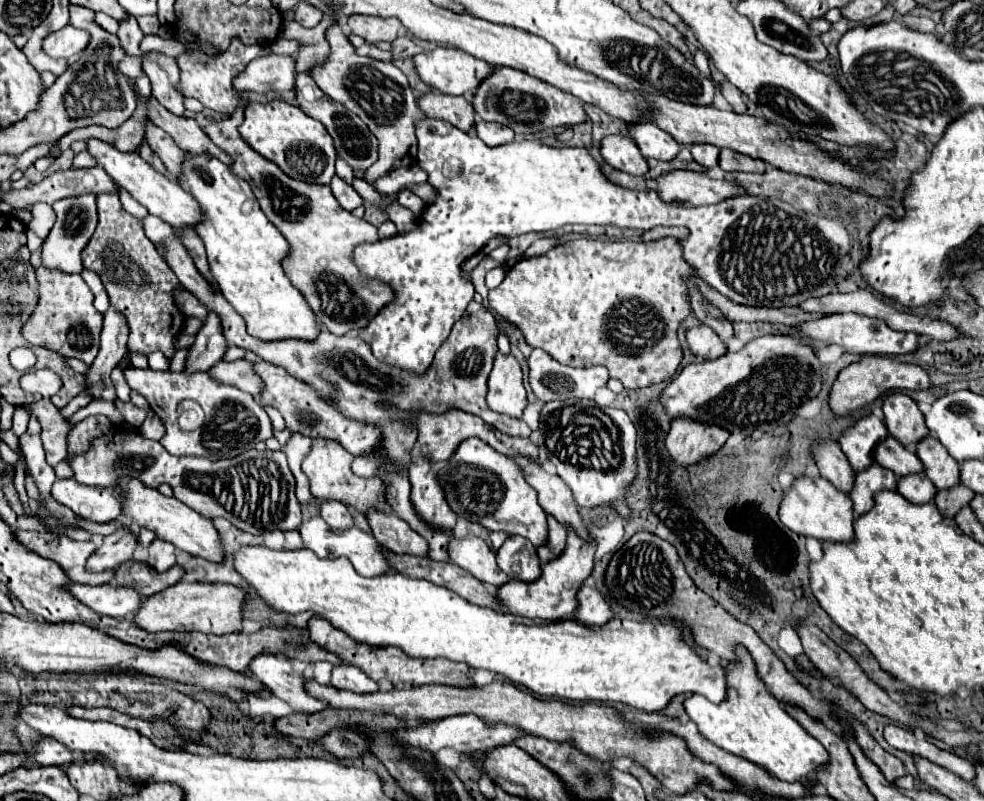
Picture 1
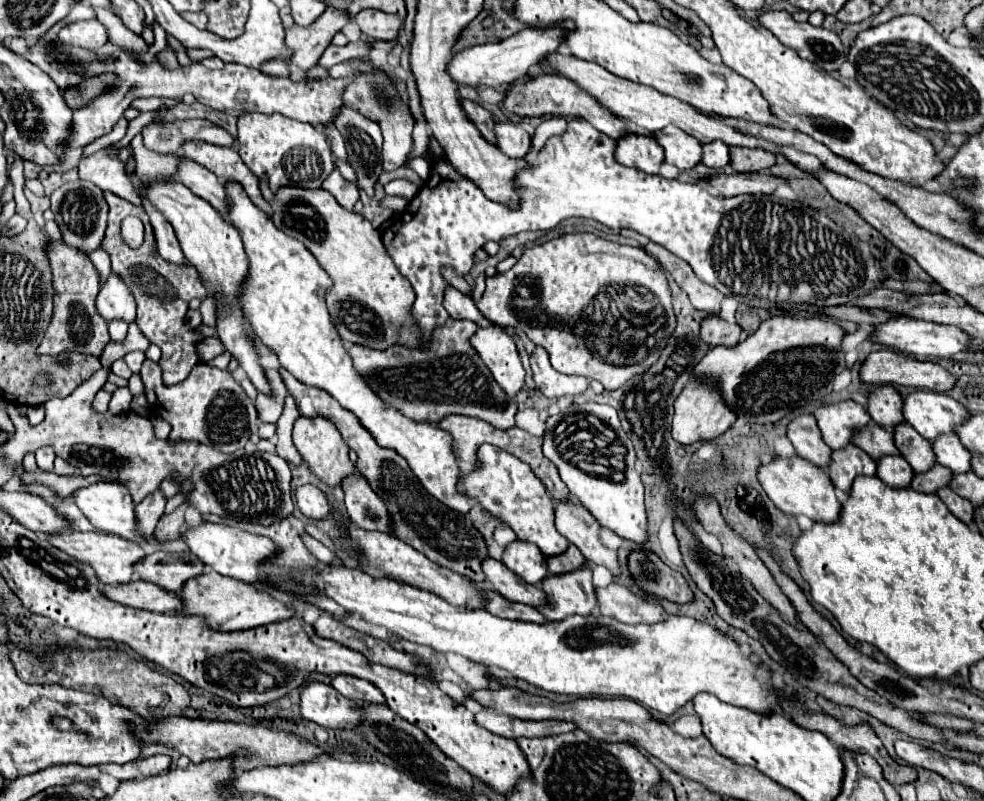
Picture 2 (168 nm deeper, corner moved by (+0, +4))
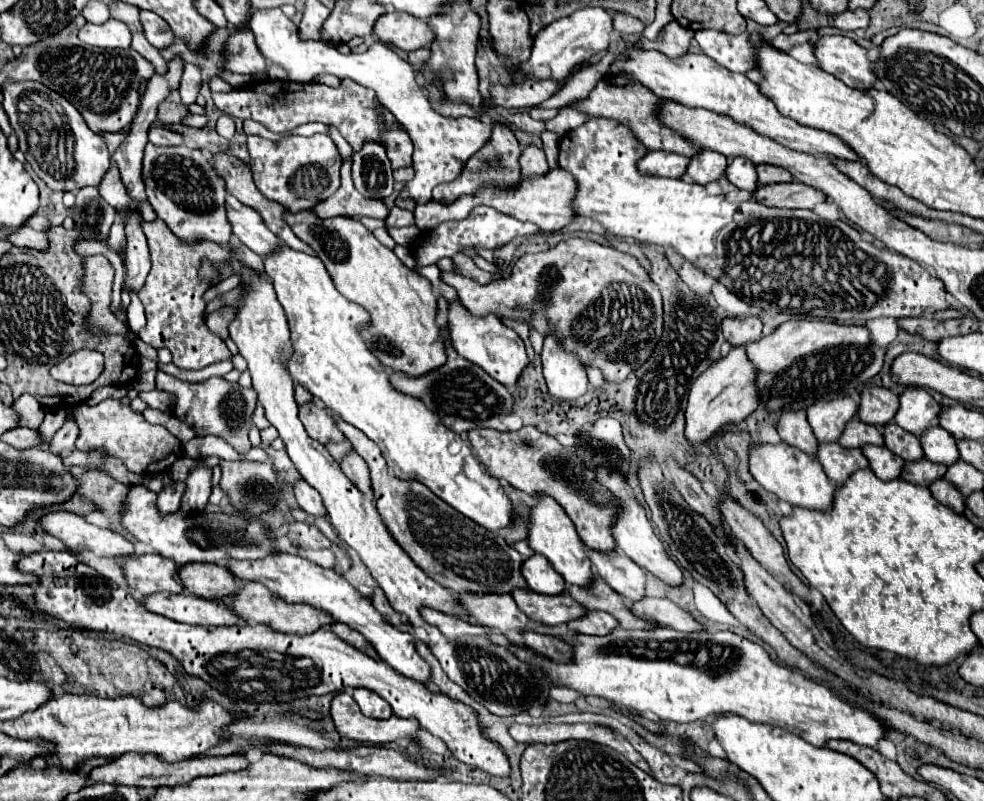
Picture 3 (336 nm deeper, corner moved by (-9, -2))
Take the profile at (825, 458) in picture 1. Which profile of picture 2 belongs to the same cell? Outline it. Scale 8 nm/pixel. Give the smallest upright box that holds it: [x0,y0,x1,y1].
[786,415,830,469]

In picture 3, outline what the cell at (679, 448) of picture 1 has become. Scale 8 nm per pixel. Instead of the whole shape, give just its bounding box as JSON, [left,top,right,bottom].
[685,347,757,443]

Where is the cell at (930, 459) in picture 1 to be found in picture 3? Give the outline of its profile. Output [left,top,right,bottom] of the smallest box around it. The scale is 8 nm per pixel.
[883,421,925,461]

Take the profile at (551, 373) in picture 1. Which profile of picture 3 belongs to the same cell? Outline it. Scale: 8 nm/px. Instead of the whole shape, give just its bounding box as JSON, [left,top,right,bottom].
[541,335,589,401]

